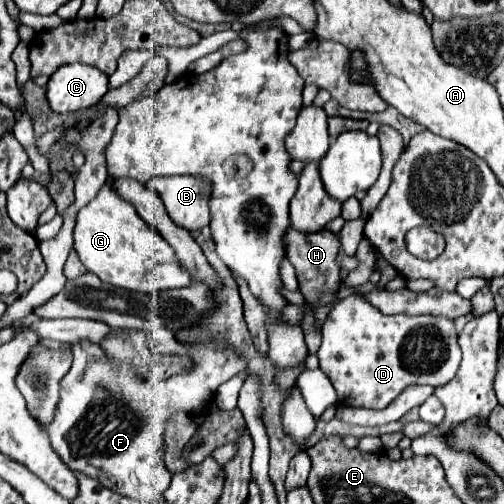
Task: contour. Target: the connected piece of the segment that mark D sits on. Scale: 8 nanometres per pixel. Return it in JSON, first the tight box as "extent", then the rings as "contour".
{"extent":[317,293,461,409],"contour":[[[353,293],[329,311],[325,323],[323,323],[323,343],[317,353],[319,367],[329,375],[329,379],[335,385],[335,391],[339,395],[339,405],[351,405],[351,407],[365,407],[365,409],[383,409],[387,407],[407,385],[431,385],[439,387],[451,381],[459,369],[461,361],[461,349],[457,345],[457,331],[451,321],[443,317],[431,317],[431,315],[383,315],[379,309],[375,309],[369,301],[363,299],[363,295]]]}

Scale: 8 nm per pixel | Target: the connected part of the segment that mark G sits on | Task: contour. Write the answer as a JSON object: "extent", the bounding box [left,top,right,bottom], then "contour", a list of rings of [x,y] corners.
{"extent":[73,185,191,293],"contour":[[[103,185],[97,197],[77,213],[73,239],[73,249],[81,263],[107,285],[141,293],[157,293],[191,285],[191,277],[175,259],[171,245],[151,229],[135,213],[135,207],[129,201],[123,201],[111,185]]]}

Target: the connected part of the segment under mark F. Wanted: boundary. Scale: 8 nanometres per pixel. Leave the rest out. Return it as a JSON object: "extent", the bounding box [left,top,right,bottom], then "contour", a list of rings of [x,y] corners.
{"extent":[39,339,247,501],"contour":[[[169,339],[167,343],[159,345],[159,351],[171,351],[171,355],[187,355],[193,363],[191,369],[171,375],[165,381],[143,381],[135,373],[123,373],[123,367],[111,367],[107,355],[99,345],[89,341],[81,341],[73,345],[73,365],[69,373],[63,377],[59,403],[55,409],[55,417],[51,423],[39,423],[41,429],[47,433],[51,447],[59,453],[61,461],[73,471],[93,477],[95,481],[103,483],[103,487],[111,491],[119,491],[133,501],[143,501],[143,497],[161,497],[171,483],[171,473],[163,463],[163,427],[167,417],[177,411],[195,413],[205,411],[215,397],[215,389],[229,381],[233,375],[247,367],[247,361],[241,359],[237,353],[229,349],[219,349],[219,345],[185,345],[177,339]]]}

